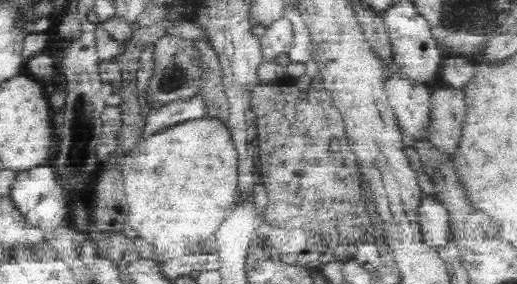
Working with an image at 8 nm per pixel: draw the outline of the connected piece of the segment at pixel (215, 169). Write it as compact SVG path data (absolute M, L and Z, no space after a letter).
M220 109L206 118L166 127L148 135L148 138L142 140L122 163L123 185L128 198L128 214L125 218L127 244L134 250L147 254L152 261L162 263L183 255L192 256L188 252L196 250L202 240L206 240L208 236L212 236L216 228L220 228L234 204L236 150L232 146L232 138Z

